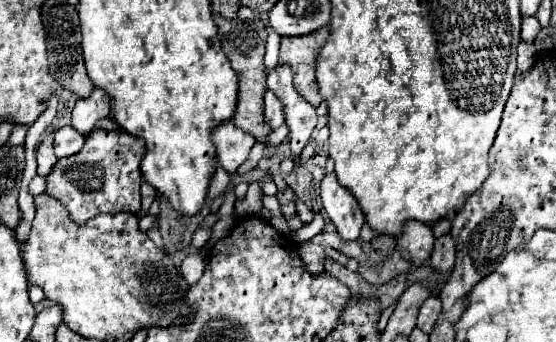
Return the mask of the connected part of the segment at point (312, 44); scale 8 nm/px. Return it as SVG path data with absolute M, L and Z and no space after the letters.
M320 27L308 35L298 37L282 37L280 41L280 65L290 65L294 73L296 91L312 105L318 107L322 103L322 95L314 77L314 59L318 47L326 41L328 27Z

